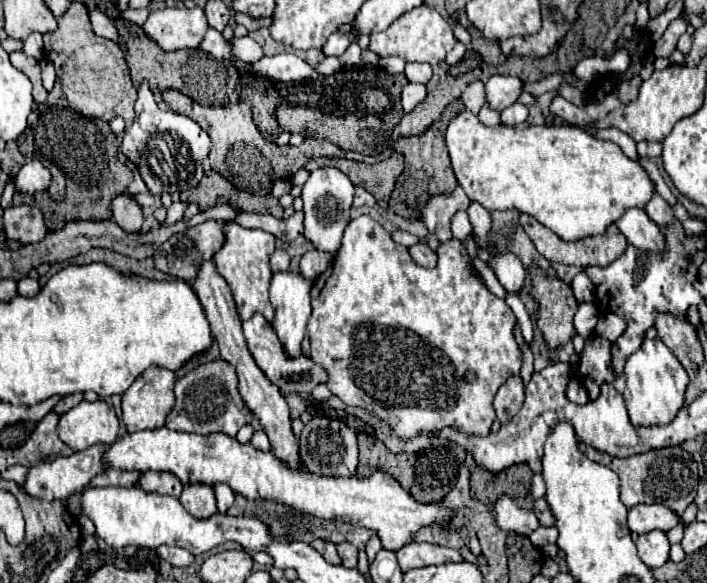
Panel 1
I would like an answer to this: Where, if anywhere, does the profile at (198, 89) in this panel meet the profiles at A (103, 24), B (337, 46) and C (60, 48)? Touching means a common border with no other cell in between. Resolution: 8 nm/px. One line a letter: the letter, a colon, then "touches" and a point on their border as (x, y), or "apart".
A: touches (117, 30)
B: apart
C: touches (125, 61)

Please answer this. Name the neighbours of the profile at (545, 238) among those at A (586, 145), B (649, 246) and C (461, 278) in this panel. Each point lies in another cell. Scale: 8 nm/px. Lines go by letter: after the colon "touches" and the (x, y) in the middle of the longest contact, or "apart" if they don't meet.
A: touches (558, 235)
B: touches (622, 233)
C: apart

